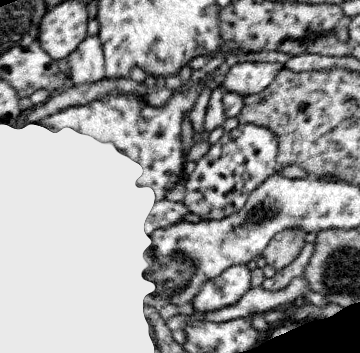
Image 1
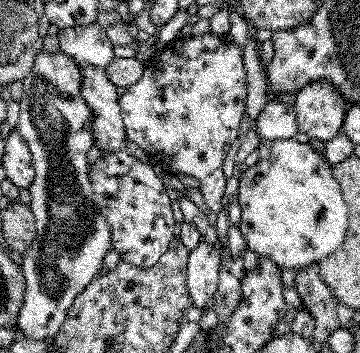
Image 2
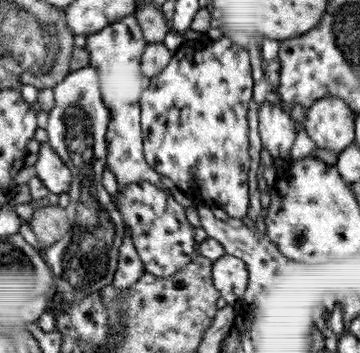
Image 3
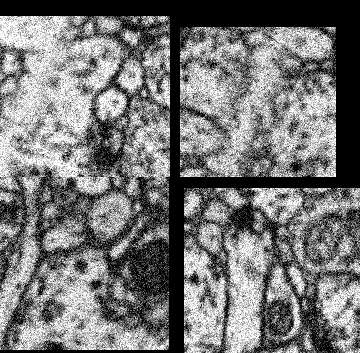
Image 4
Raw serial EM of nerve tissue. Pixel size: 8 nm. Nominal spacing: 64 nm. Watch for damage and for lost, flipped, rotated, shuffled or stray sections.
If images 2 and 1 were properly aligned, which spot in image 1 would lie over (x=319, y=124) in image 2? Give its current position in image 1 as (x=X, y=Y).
(x=77, y=22)

